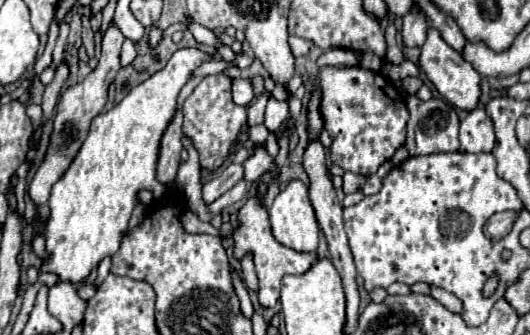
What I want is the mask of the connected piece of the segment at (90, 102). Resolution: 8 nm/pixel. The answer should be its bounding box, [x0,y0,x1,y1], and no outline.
[28,24,124,224]

